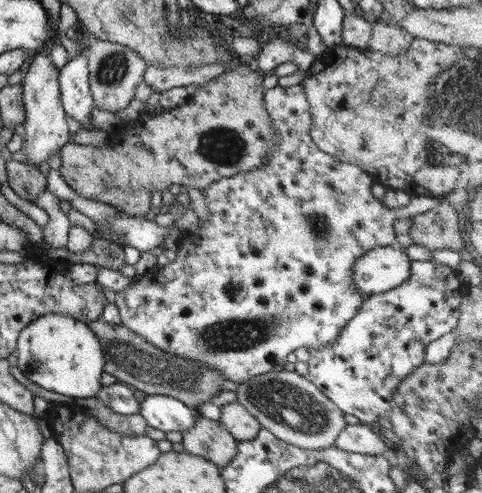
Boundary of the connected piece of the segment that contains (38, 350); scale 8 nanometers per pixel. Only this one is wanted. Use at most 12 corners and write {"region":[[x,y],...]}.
{"region":[[43,314],[20,330],[23,376],[46,391],[94,397],[105,363],[91,328]]}

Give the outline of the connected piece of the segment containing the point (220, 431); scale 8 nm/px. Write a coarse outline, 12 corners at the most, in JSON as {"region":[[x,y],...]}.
{"region":[[199,415],[181,435],[184,453],[218,470],[237,441],[218,421]]}

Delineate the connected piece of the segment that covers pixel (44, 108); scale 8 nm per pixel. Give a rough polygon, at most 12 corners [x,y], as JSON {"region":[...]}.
{"region":[[29,57],[21,152],[39,169],[69,142],[58,71]]}

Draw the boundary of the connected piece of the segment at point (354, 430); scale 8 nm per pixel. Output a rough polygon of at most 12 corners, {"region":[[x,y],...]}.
{"region":[[346,425],[334,440],[339,451],[379,456],[388,449],[362,425]]}

